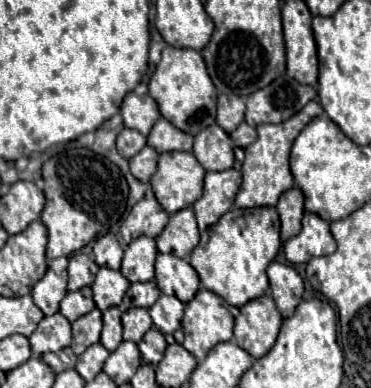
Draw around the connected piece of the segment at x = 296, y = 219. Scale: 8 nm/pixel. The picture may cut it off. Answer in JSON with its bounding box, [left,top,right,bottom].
[277,186,303,240]

